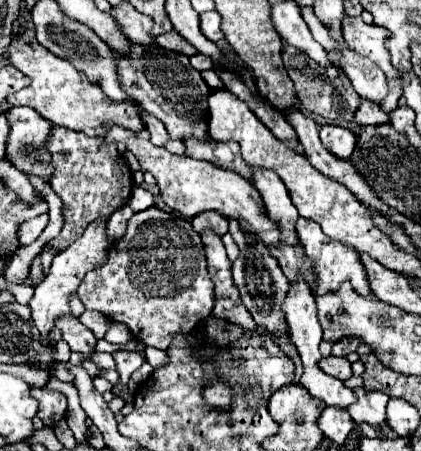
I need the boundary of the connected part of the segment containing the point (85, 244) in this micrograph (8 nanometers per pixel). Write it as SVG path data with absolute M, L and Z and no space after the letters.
M97 220L97 222L91 222L91 226L87 226L87 230L83 232L81 238L77 238L77 242L73 242L69 248L61 250L61 252L53 258L53 264L51 264L51 268L49 268L49 274L47 274L45 280L35 288L35 296L33 296L31 302L29 302L29 306L31 306L31 310L33 310L33 322L35 322L35 326L39 328L43 342L49 342L47 334L49 334L49 330L53 328L55 318L61 316L61 314L71 312L71 310L69 310L69 294L71 294L73 290L77 290L77 286L81 284L83 276L85 276L89 270L95 270L95 268L99 268L99 266L105 262L107 250L109 250L109 242L107 242L107 236L105 236L105 220Z

